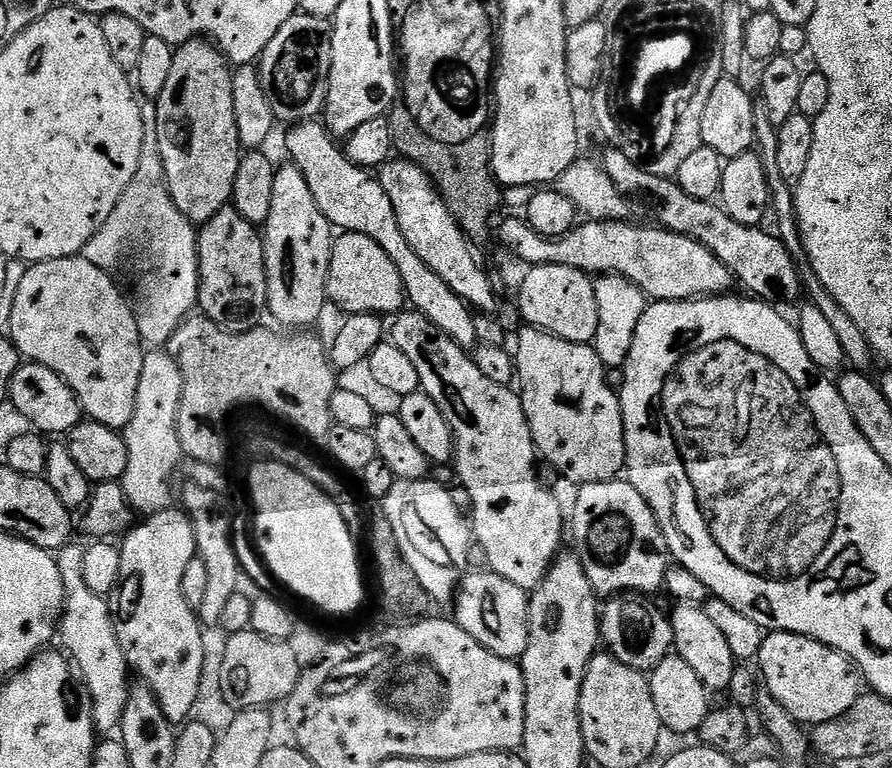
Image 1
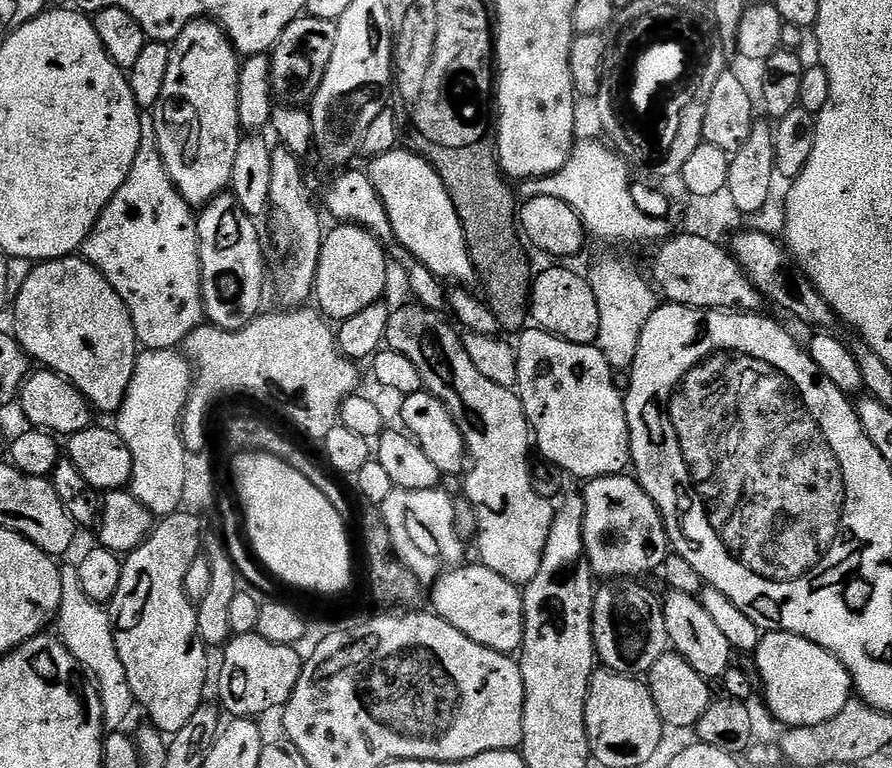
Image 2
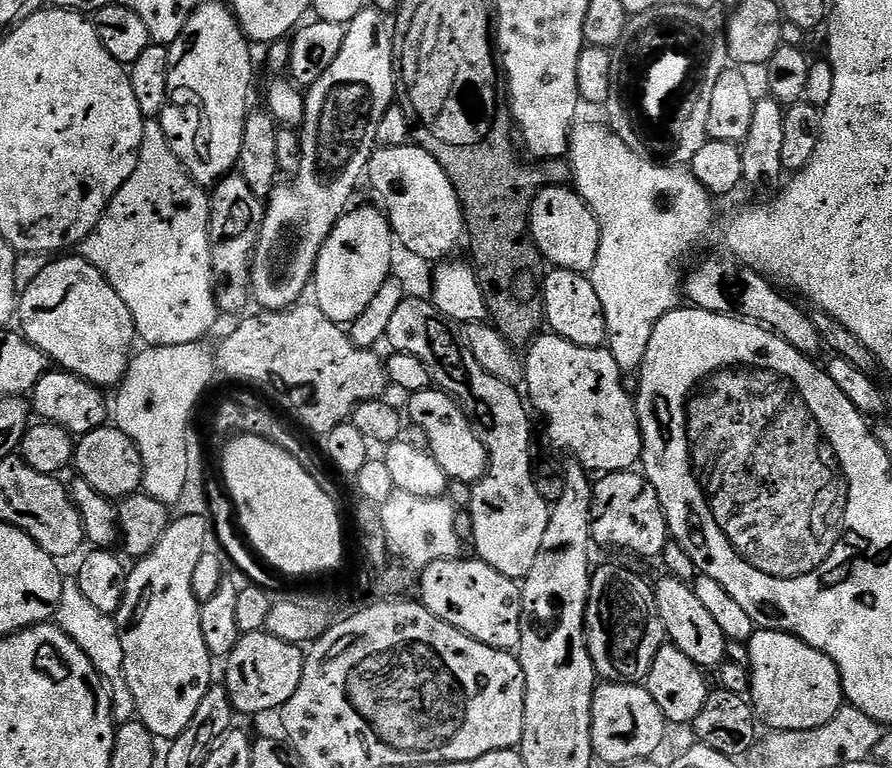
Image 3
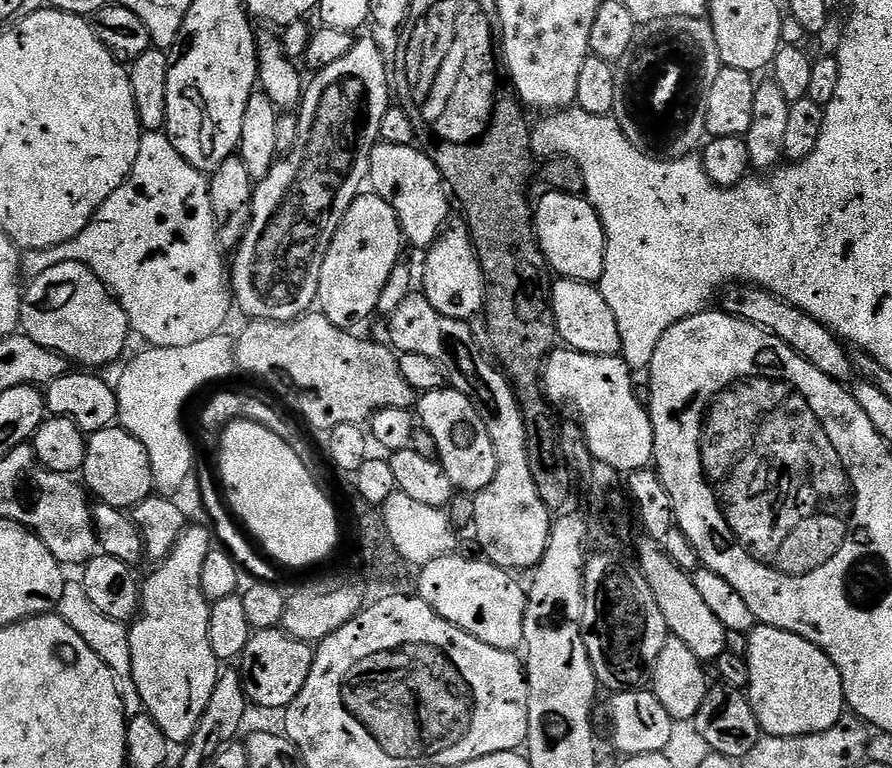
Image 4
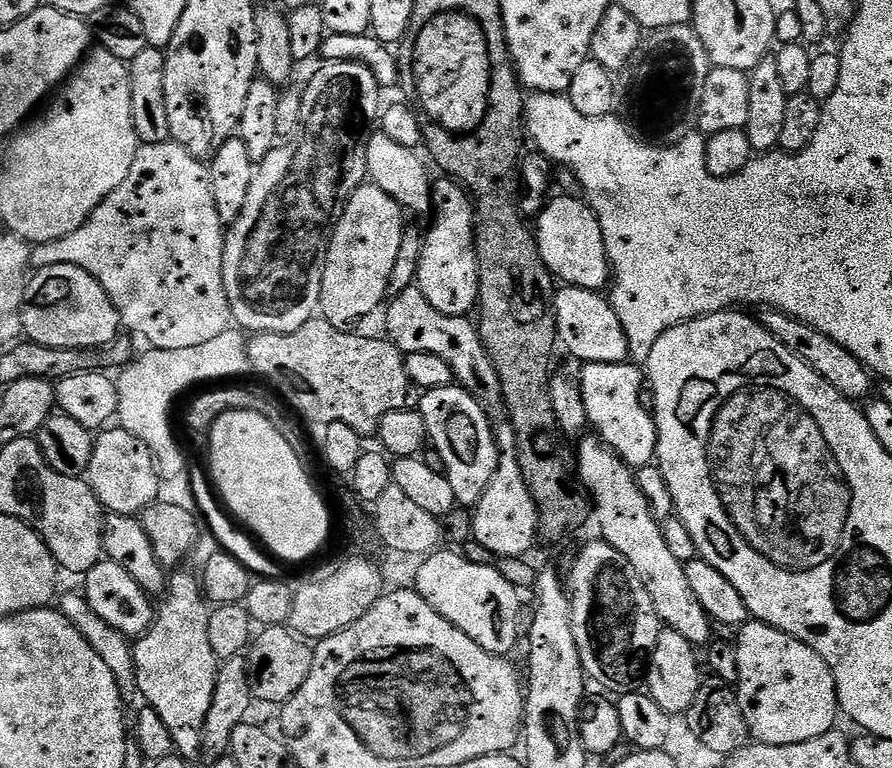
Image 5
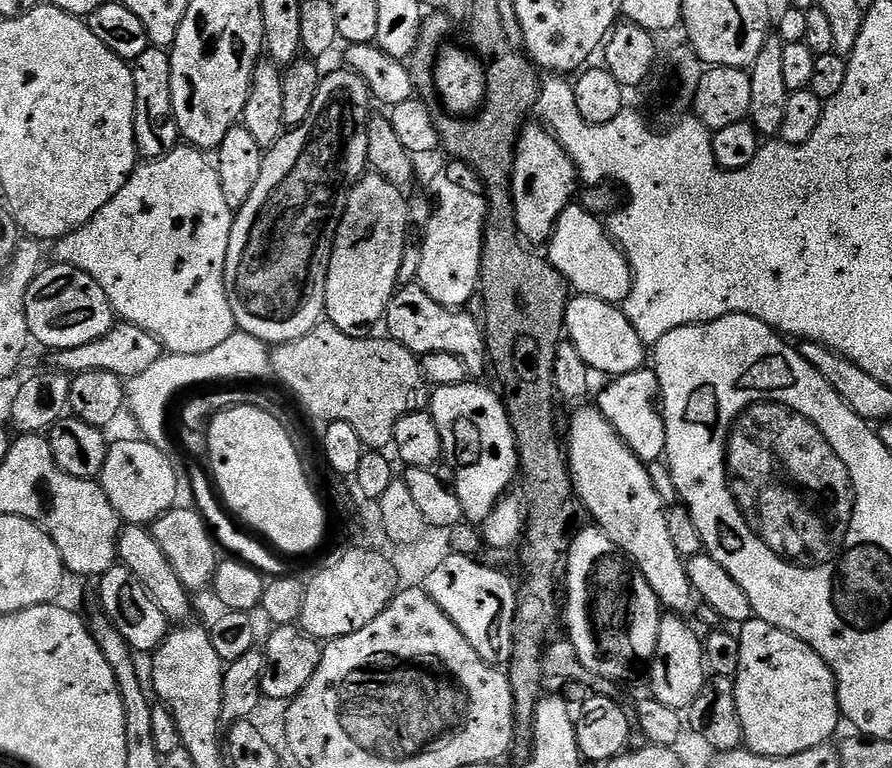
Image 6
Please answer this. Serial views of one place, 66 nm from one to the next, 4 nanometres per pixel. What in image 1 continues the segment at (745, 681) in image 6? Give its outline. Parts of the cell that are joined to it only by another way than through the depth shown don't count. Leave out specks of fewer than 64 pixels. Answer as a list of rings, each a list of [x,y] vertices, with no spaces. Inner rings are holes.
[[[768,632],[765,635],[758,657],[758,671],[763,687],[778,698],[780,705],[801,726],[815,726],[846,714],[862,695],[860,670],[850,657],[809,636],[793,632]]]

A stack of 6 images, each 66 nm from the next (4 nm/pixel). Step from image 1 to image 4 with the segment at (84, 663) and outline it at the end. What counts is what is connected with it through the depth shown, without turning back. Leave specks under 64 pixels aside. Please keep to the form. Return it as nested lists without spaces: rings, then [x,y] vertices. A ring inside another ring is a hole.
[[[80,582],[65,583],[58,614],[69,626],[78,630],[78,634],[82,634],[82,642],[86,642],[86,646],[90,646],[90,650],[94,650],[94,654],[98,654],[98,658],[102,658],[102,662],[106,662],[106,666],[116,676],[118,698],[122,698],[125,717],[131,718],[143,713],[144,703],[138,694],[138,686],[134,686],[132,681],[128,628],[121,621],[102,614],[102,610],[98,610],[98,606],[94,606],[94,602],[90,602],[83,583]]]

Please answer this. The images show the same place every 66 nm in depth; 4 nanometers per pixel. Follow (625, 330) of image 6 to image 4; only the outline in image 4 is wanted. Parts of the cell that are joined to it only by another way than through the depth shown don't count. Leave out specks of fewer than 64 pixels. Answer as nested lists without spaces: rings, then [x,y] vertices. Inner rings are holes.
[[[557,279],[550,288],[552,313],[556,323],[557,337],[575,352],[585,352],[595,356],[615,356],[620,350],[620,335],[596,284],[584,284],[580,280]]]

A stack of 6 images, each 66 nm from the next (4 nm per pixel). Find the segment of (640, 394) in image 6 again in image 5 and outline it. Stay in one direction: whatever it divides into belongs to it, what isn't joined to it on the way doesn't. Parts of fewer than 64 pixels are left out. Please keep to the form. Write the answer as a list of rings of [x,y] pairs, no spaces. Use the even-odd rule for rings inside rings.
[[[632,362],[584,364],[581,374],[589,425],[597,428],[599,439],[633,470],[647,468],[656,460],[656,421],[649,405],[640,401],[640,380],[642,384],[641,369],[639,372]]]

